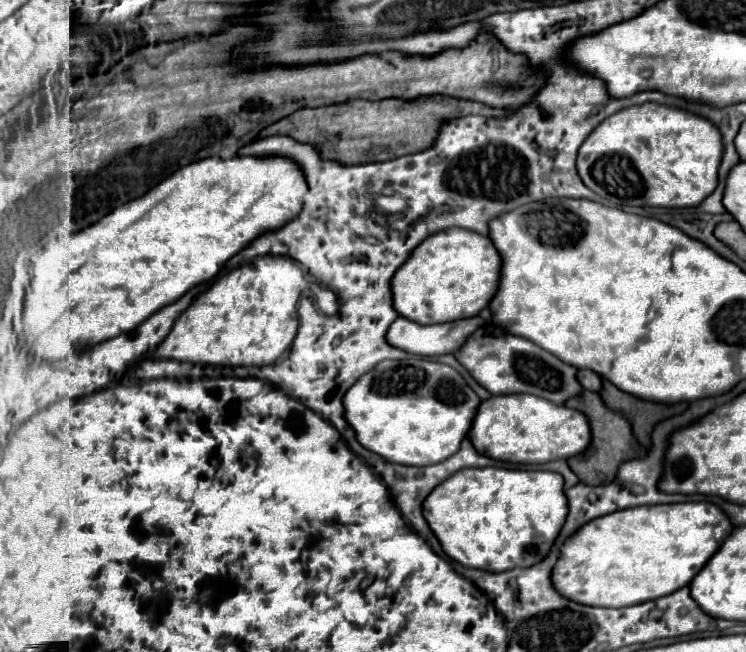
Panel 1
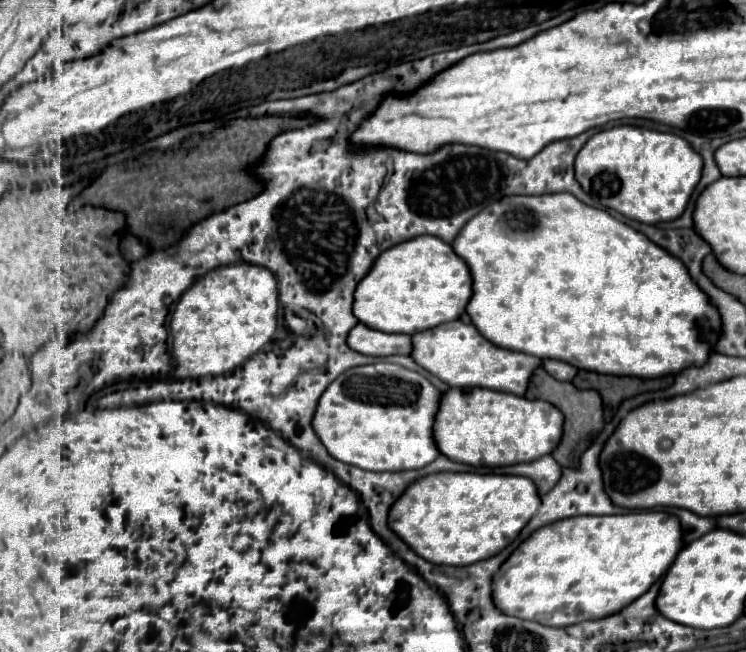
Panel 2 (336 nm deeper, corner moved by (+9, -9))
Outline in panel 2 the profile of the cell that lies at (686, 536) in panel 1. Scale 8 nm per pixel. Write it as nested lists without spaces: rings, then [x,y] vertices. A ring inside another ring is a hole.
[[[630,512],[618,516],[588,516],[566,518],[536,530],[524,540],[500,566],[494,578],[494,602],[510,616],[534,620],[544,626],[572,626],[586,620],[604,618],[620,612],[628,602],[640,598],[648,588],[658,582],[684,546],[684,530],[680,520],[668,512]]]

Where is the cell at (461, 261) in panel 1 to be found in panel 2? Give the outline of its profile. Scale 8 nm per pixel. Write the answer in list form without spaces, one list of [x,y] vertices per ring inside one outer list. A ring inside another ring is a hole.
[[[418,236],[384,250],[354,292],[354,316],[380,332],[416,334],[458,320],[472,298],[472,276],[450,244],[436,236]]]

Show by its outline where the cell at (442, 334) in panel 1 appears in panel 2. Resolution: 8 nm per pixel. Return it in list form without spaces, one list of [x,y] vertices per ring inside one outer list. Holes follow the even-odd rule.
[[[358,324],[348,334],[348,346],[366,356],[392,356],[392,354],[412,354],[410,334],[386,334],[372,330],[366,324]]]

